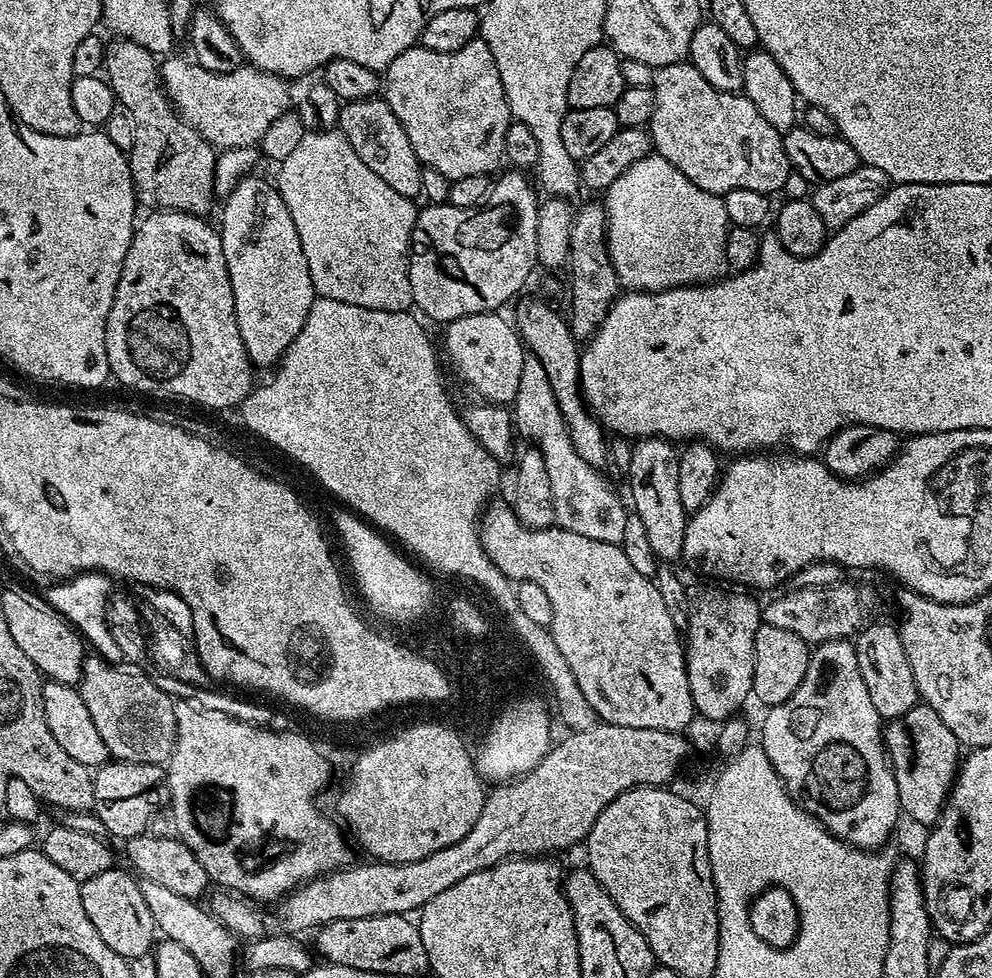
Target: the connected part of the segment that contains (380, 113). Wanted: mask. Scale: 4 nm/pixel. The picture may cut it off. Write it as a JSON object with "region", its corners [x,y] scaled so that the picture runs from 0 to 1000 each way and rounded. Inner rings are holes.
{"region":[[[385,100],[374,102],[353,102],[344,109],[342,134],[357,149],[357,157],[389,186],[389,190],[401,194],[401,198],[412,202],[423,200],[423,174],[424,166],[417,157],[417,149],[413,149],[413,141],[409,141],[409,133],[397,121],[397,112]]]}

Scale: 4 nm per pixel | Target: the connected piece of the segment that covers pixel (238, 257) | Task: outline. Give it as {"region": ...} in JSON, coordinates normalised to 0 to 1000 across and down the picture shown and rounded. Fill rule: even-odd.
{"region":[[[249,178],[243,181],[234,195],[225,201],[226,218],[222,221],[220,236],[224,243],[224,260],[228,260],[228,276],[232,280],[232,288],[236,297],[236,317],[240,325],[240,337],[244,342],[244,350],[248,354],[248,362],[259,377],[281,373],[296,346],[300,346],[300,339],[304,337],[304,331],[308,329],[308,321],[313,321],[313,313],[319,308],[320,301],[317,297],[317,288],[313,288],[313,272],[308,272],[308,260],[304,260],[304,247],[300,247],[300,234],[296,231],[296,223],[292,223],[292,215],[288,215],[288,207],[284,207],[284,198],[278,193],[273,183],[265,184],[259,178]]]}

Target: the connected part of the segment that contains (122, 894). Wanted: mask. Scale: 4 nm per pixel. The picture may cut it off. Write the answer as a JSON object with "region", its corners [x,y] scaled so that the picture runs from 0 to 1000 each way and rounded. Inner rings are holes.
{"region":[[[114,885],[103,894],[95,894],[95,898],[82,903],[81,913],[83,926],[87,926],[87,936],[91,943],[95,943],[95,951],[99,951],[103,963],[107,963],[115,975],[132,984],[135,980],[154,972],[159,954],[155,935],[151,935],[151,926],[147,926],[147,918],[143,916],[141,900],[132,891],[129,892]]]}

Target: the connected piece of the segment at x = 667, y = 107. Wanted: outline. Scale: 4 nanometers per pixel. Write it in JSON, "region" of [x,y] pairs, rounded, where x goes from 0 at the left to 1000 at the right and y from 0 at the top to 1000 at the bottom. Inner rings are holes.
{"region":[[[686,63],[660,71],[657,75],[656,91],[659,96],[659,117],[651,131],[656,138],[660,158],[671,162],[671,166],[675,166],[675,170],[688,174],[688,178],[692,178],[692,182],[696,182],[696,186],[700,186],[700,190],[704,190],[713,196],[719,196],[721,200],[729,200],[731,196],[736,194],[764,194],[771,198],[779,198],[778,196],[784,195],[793,186],[794,180],[796,181],[798,176],[798,167],[792,162],[790,140],[788,136],[778,131],[772,125],[772,122],[768,121],[756,100],[746,94],[725,94],[720,92],[720,88],[716,88],[716,84],[712,84],[712,80],[708,80],[708,76],[704,76],[704,72],[697,63]]]}

